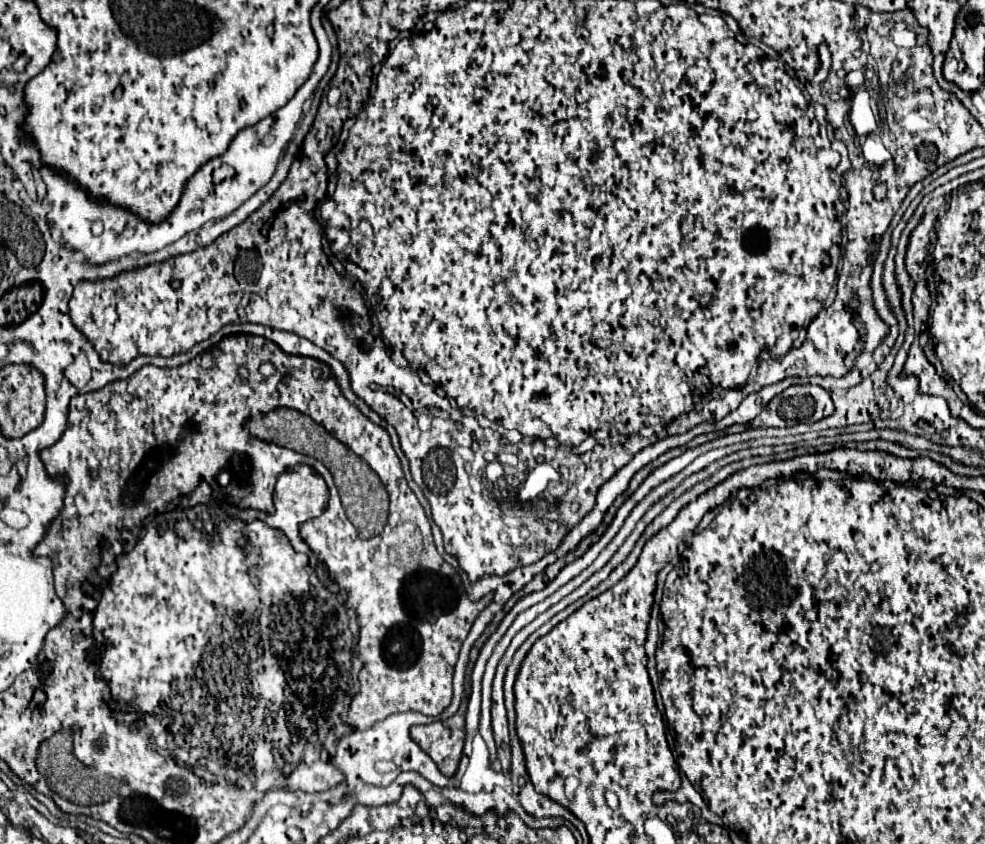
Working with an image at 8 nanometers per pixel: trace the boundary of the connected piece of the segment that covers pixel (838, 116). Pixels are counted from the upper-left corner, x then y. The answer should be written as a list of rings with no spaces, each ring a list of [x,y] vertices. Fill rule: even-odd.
[[[842,99],[842,101],[832,103],[828,109],[830,109],[828,119],[830,119],[830,123],[834,125],[834,129],[838,131],[838,129],[840,129],[840,125],[844,125],[844,123],[848,121],[848,115],[846,115],[846,111],[848,111],[848,103]]]

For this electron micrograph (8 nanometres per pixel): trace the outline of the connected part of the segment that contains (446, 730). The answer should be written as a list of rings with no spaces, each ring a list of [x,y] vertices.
[[[460,707],[460,711],[446,721],[434,721],[430,725],[416,725],[410,729],[412,739],[436,761],[438,769],[446,777],[456,775],[458,763],[462,759],[466,737],[464,713],[466,707]]]

